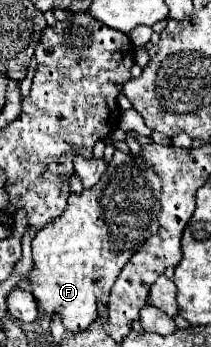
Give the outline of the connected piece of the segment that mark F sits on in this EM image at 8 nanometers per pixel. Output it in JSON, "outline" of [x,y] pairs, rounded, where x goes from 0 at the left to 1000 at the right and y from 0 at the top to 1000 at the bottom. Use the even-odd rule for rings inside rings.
{"outline":[[[545,429],[536,464],[507,481],[517,493],[469,516],[460,533],[403,545],[393,556],[336,556],[318,573],[308,608],[213,648],[175,683],[156,689],[156,787],[147,787],[147,827],[156,850],[185,873],[194,902],[251,908],[261,896],[299,914],[299,937],[327,954],[393,954],[460,919],[460,867],[507,873],[526,827],[545,821],[573,775],[602,764],[621,735],[678,706],[697,683],[725,683],[754,660],[754,556],[763,556],[763,516],[716,476],[678,464],[668,441],[583,441]]]}

